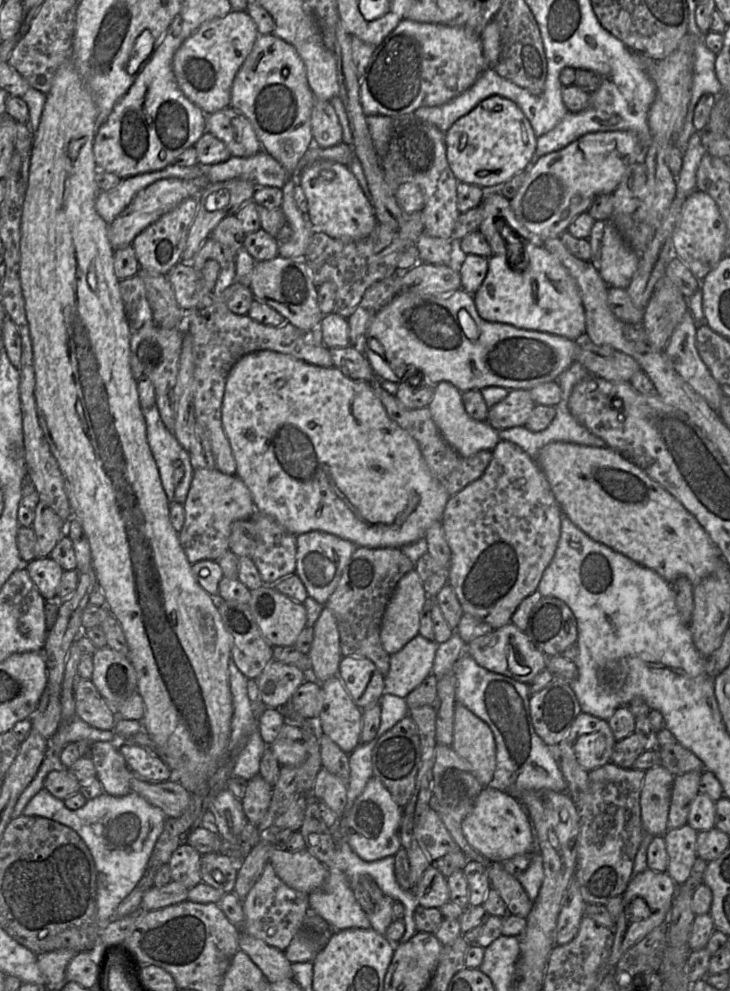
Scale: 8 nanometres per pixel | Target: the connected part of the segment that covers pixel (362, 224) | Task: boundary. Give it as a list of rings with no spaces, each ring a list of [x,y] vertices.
[[[318,161],[299,174],[297,185],[304,191],[308,206],[306,216],[314,230],[342,241],[353,241],[370,235],[378,223],[373,205],[346,165]]]

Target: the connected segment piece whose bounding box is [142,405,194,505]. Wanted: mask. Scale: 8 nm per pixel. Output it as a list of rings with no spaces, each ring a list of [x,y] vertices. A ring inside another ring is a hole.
[[[157,405],[147,409],[142,409],[146,422],[147,442],[157,464],[161,483],[169,504],[178,502],[184,504],[191,486],[194,470],[191,465],[189,453],[179,444],[173,432],[169,431],[164,425]],[[175,460],[181,460],[184,465],[184,475],[179,484],[176,486],[173,481],[173,463]]]

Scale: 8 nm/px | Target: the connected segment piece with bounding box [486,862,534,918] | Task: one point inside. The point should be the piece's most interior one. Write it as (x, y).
(518, 903)

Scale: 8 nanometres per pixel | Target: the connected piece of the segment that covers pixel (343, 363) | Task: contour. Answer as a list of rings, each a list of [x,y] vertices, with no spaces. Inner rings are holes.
[[[358,346],[329,349],[333,366],[339,368],[345,375],[353,380],[372,383],[376,375],[366,356],[359,350]]]

